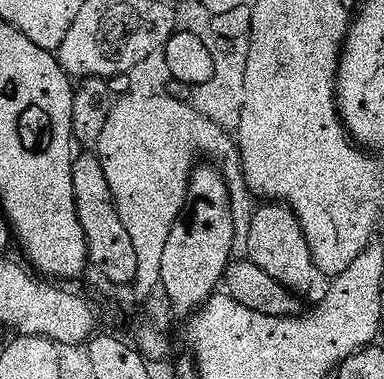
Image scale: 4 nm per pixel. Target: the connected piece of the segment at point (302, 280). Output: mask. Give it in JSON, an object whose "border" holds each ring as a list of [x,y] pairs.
{"border":[[[268,202],[264,208],[256,208],[250,222],[250,246],[248,259],[258,266],[258,270],[266,270],[270,278],[282,282],[282,286],[292,289],[297,294],[305,294],[318,281],[316,263],[312,257],[312,247],[298,222],[286,204]]]}

